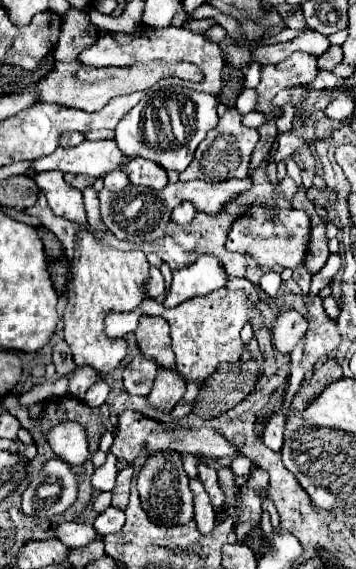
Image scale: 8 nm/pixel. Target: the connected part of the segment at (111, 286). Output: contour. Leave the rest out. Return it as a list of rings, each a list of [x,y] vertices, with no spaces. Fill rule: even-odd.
[[[87,228],[79,230],[75,236],[71,280],[67,284],[67,306],[63,310],[63,334],[79,366],[93,366],[99,372],[109,372],[125,358],[127,342],[123,338],[107,338],[103,332],[103,318],[107,310],[131,312],[139,306],[145,298],[143,284],[147,280],[147,272],[149,262],[141,250],[121,252],[105,244]]]

